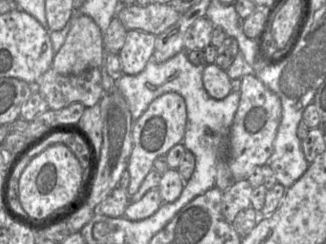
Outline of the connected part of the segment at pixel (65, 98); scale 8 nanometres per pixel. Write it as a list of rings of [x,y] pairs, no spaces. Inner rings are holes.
[[[51,67],[33,86],[46,100],[49,109],[55,111],[72,103],[93,107],[104,95],[99,68],[91,68],[76,75],[62,75]]]

